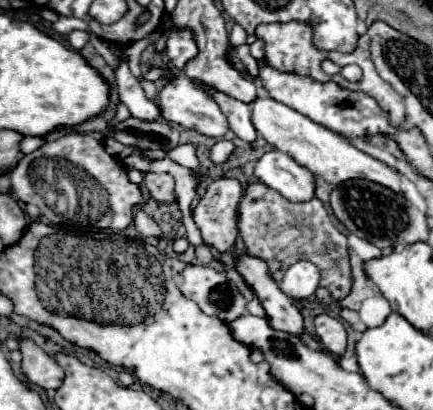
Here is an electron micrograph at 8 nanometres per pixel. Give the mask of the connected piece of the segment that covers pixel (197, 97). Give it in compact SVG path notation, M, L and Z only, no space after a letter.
M177 74L159 92L159 110L161 110L165 120L169 120L173 124L179 124L183 128L197 130L199 134L205 134L205 136L211 136L211 138L223 138L227 134L227 130L229 130L229 124L227 124L221 108L201 88L197 88L191 80L187 80L181 74Z

